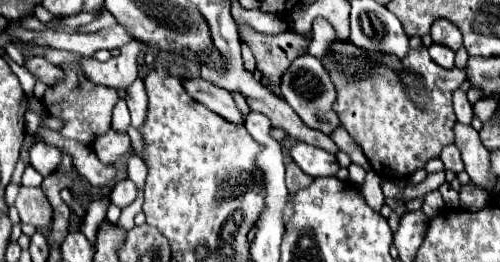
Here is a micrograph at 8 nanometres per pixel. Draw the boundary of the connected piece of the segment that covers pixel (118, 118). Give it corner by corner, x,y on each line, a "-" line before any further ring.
119,100
117,108
113,108
113,130
115,132
127,132
129,126
131,126
129,108
127,108
125,100

